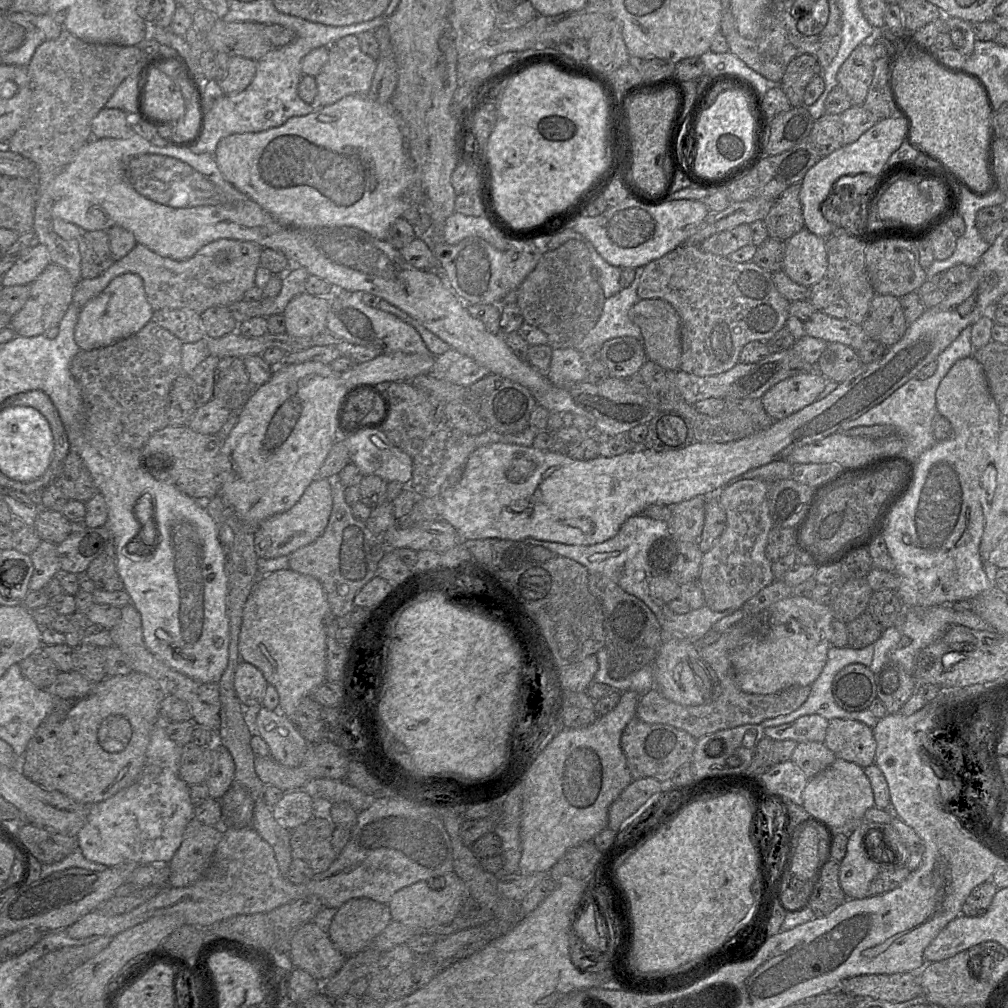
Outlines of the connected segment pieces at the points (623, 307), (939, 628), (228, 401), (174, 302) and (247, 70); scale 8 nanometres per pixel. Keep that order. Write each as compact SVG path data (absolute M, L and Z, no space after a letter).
M644 267L635 268L635 278L630 286L605 299L599 319L575 346L577 351L583 351L593 345L602 345L608 340L619 337L629 336L642 342L641 331L630 320L628 312L639 301L637 289L643 271Z
M951 605L932 607L905 607L904 623L882 630L879 639L873 644L874 653L869 668L878 673L886 663L899 663L904 671L914 676L919 652L941 638L950 626L961 625L974 630L996 631L993 627L971 610L954 610Z
M238 357L221 358L215 370L215 398L222 400L232 414L238 414L257 386L249 378L243 359Z
M222 238L203 246L187 260L173 260L137 243L126 256L114 261L100 276L80 279L75 284L72 303L77 308L83 308L115 277L133 273L141 277L147 300L154 311L190 309L201 314L213 306L228 307L234 302L243 300L245 292L255 286L255 275L260 265L262 250L263 248L255 242Z
M230 56L226 76L218 82L224 95L236 95L244 91L255 77L256 66L257 62L251 59Z

